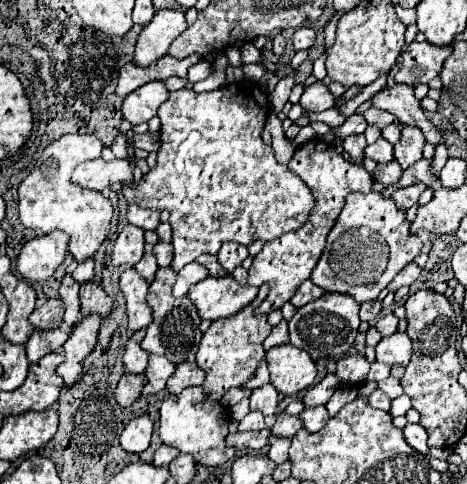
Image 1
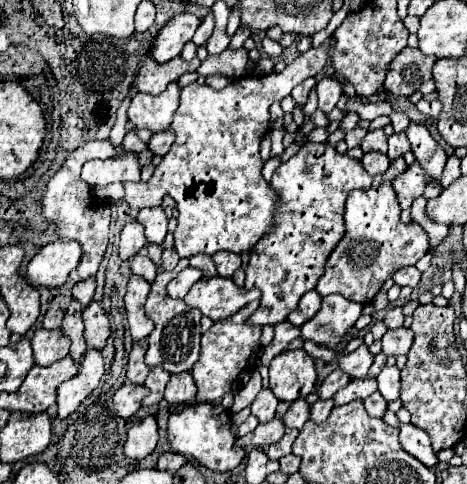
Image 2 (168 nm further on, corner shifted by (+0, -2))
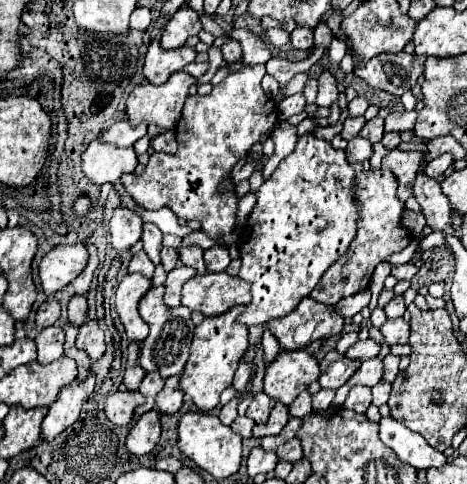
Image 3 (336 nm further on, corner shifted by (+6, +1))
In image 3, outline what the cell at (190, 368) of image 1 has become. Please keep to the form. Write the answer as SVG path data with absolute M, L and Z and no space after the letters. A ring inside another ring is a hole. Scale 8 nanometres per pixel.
M178 377L166 379L164 389L156 395L156 407L164 415L172 415L182 407L182 391L178 389Z

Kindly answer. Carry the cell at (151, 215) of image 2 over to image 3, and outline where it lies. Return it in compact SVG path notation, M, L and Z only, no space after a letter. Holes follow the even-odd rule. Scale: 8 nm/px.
M144 223L144 233L142 233L142 243L144 251L150 257L154 265L160 265L160 249L162 249L162 231L154 223Z

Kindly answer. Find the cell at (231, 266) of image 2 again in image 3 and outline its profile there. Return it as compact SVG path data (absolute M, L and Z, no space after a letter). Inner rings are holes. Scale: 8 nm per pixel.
M212 247L208 251L204 251L204 261L206 261L206 269L210 273L218 273L218 271L226 271L226 267L230 265L230 255L226 247Z

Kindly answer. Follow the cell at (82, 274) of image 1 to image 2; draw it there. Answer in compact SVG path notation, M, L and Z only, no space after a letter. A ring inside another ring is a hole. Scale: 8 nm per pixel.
M96 278L92 280L80 280L74 284L72 288L72 296L82 304L82 306L88 306L92 296L94 296L94 290L96 290Z

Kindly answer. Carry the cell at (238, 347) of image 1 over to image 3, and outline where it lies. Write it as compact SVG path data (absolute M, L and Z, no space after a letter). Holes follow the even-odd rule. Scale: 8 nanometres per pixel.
M238 305L222 315L206 317L194 331L190 359L184 367L184 373L180 375L180 389L182 393L190 395L194 405L204 413L212 411L220 403L220 393L232 385L240 357L248 349L248 327L236 321L242 311L244 307Z

